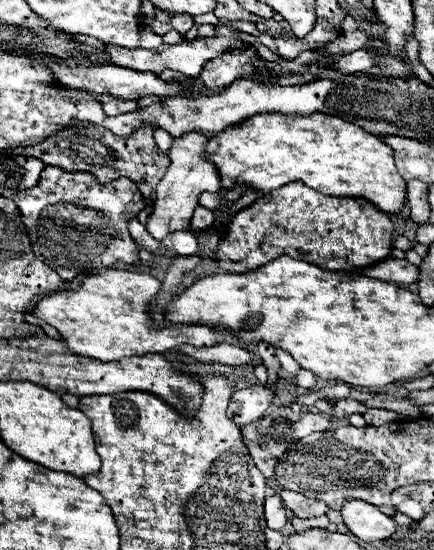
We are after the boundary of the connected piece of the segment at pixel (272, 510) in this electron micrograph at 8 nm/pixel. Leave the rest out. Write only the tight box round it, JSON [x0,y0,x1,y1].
[265,494,287,530]

